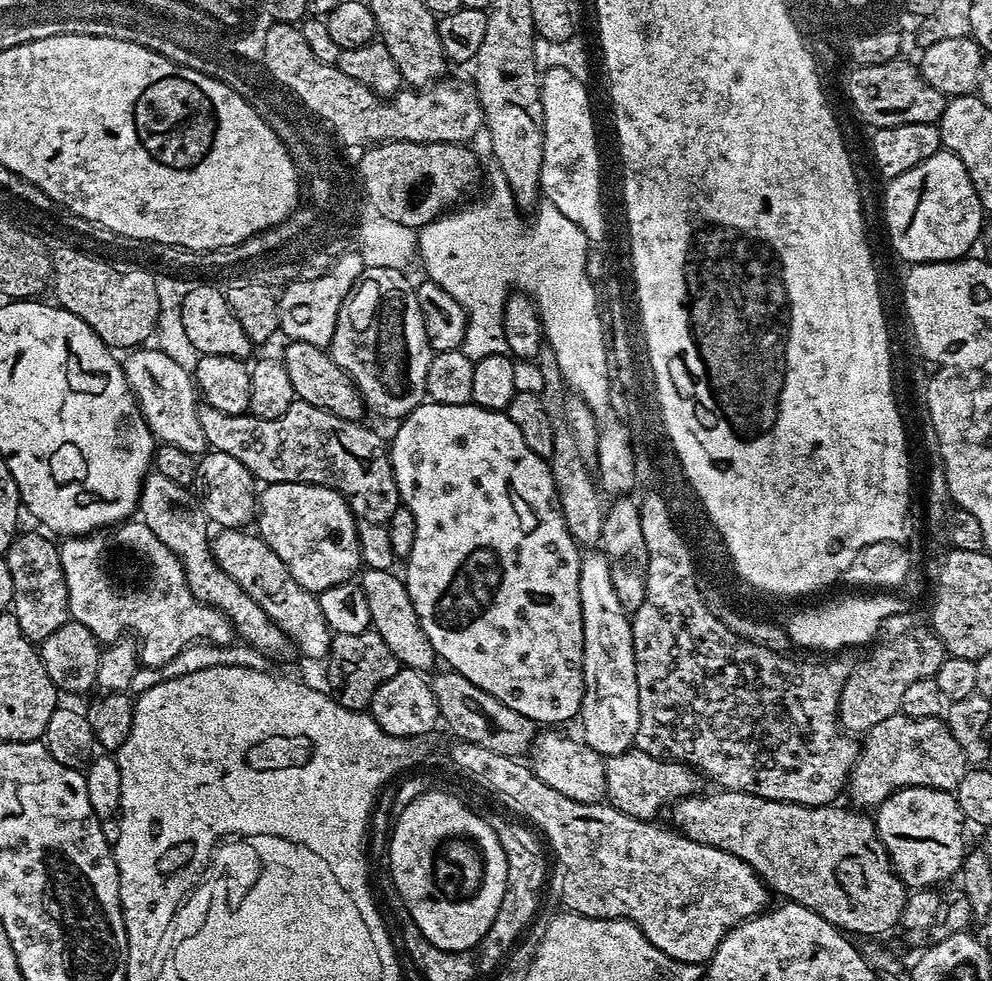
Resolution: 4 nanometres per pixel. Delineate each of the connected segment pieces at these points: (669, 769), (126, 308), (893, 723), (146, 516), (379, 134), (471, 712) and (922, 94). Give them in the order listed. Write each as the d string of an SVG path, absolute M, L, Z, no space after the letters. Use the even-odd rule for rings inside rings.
M631 748L622 754L609 756L604 761L606 770L605 797L607 803L628 817L649 822L657 819L656 815L665 808L671 809L679 800L697 795L696 788L702 783L696 769L687 764L675 764L672 760L659 760L637 748Z
M64 252L57 261L57 287L64 309L86 322L98 338L113 350L135 350L152 336L160 316L157 277L147 267L132 270L111 268L89 260L89 255Z
M897 714L878 722L863 737L856 765L848 777L847 795L852 795L853 805L864 810L875 809L897 788L937 788L955 793L958 782L966 778L970 765L958 738L950 734L941 717L910 718Z
M152 470L144 478L140 491L138 516L143 524L150 526L158 538L175 554L186 574L187 585L196 600L211 604L219 609L232 623L235 633L250 647L272 657L291 651L292 644L281 628L272 622L265 611L254 603L248 594L225 571L222 571L212 557L210 543L210 521L203 507L188 493L189 489L178 482L170 482L166 474Z
M295 24L270 25L262 63L279 87L292 93L313 117L325 120L323 123L341 145L359 149L390 140L467 145L485 127L476 86L467 79L445 78L423 90L401 90L391 98L375 96L362 82L354 82L354 78L342 74L335 64L318 62Z
M451 670L443 671L437 671L431 677L432 693L438 702L442 724L456 735L457 741L477 744L486 750L494 750L494 754L506 754L517 758L523 757L533 747L538 735L535 720L518 714L518 710L510 710L506 702L498 702L494 694L486 694L486 690L474 686L470 678L462 678L462 674Z
M897 58L878 66L857 66L852 69L846 81L847 99L852 99L856 112L872 124L873 129L902 126L910 122L936 124L944 113L946 98L926 78L922 78L915 63L907 64L904 58Z

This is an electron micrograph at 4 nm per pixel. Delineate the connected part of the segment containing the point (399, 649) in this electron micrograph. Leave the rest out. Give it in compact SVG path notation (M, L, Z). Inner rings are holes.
M369 567L359 573L358 583L366 594L366 606L372 619L371 631L380 635L386 646L390 646L390 651L394 653L394 658L398 658L401 666L413 668L421 674L431 673L437 667L435 664L438 664L436 651L434 646L430 646L430 638L426 638L426 630L422 630L422 622L410 602L407 583L401 577L399 580L394 573L392 570L374 570Z

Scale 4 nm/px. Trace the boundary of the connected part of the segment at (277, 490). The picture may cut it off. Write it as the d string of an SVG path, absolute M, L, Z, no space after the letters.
M298 482L264 484L261 489L254 508L255 531L286 562L286 570L298 586L319 594L349 583L361 571L356 520L343 494L321 484Z

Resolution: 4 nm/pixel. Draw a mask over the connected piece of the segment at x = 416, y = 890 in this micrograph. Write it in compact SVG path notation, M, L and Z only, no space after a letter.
M424 792L414 798L394 821L392 841L388 844L388 872L404 908L409 911L418 930L434 946L450 951L475 949L486 930L490 930L498 906L502 906L502 894L506 894L508 859L506 850L502 850L502 842L483 821L479 811L467 808L458 797L448 792Z

